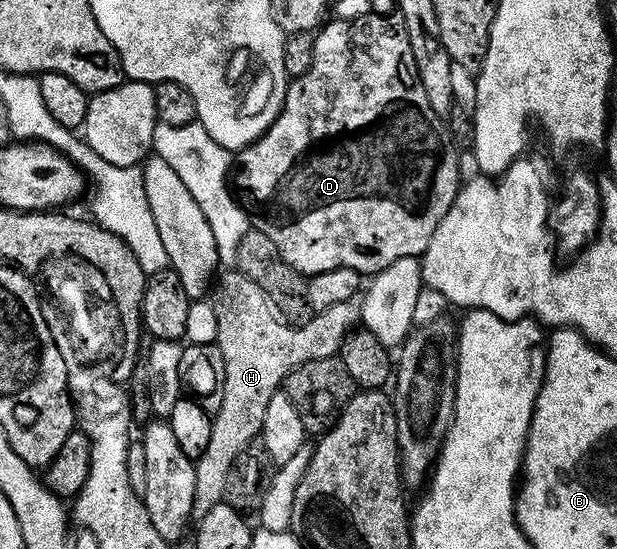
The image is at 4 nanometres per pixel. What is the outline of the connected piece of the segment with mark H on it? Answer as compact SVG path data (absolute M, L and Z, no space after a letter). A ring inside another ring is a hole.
M230 272L225 274L220 281L218 278L214 282L213 292L209 297L213 312L217 315L217 333L214 344L219 346L223 356L223 398L221 407L213 415L209 447L205 447L205 455L201 455L195 461L195 498L191 512L192 518L195 519L203 517L205 511L209 511L209 507L220 504L224 500L223 492L228 492L229 489L225 483L225 475L229 475L229 467L233 467L237 455L245 446L252 444L262 434L265 423L265 407L269 407L269 401L281 389L286 377L295 368L301 367L302 364L307 364L311 360L336 356L340 352L343 340L361 321L361 313L358 308L325 307L325 311L320 313L312 312L309 323L288 325L275 312L265 291L261 291L261 287L257 287L257 283L250 281L244 273Z

